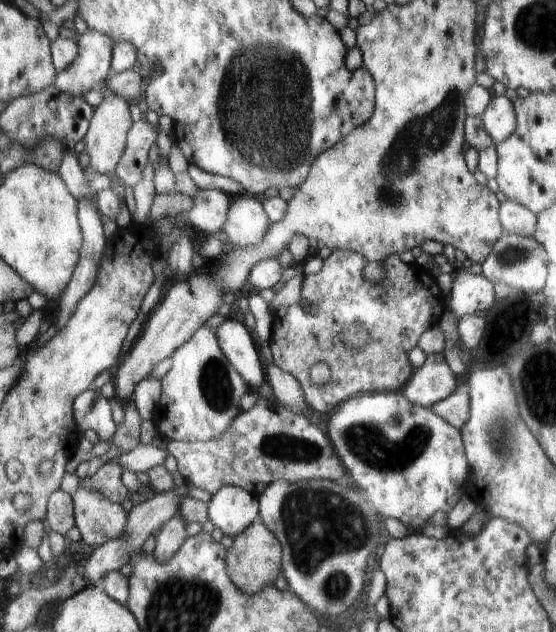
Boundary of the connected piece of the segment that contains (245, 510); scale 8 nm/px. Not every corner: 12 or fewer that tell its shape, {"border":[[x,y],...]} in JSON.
{"border":[[227,485],[211,495],[207,515],[234,538],[258,518],[258,499]]}

